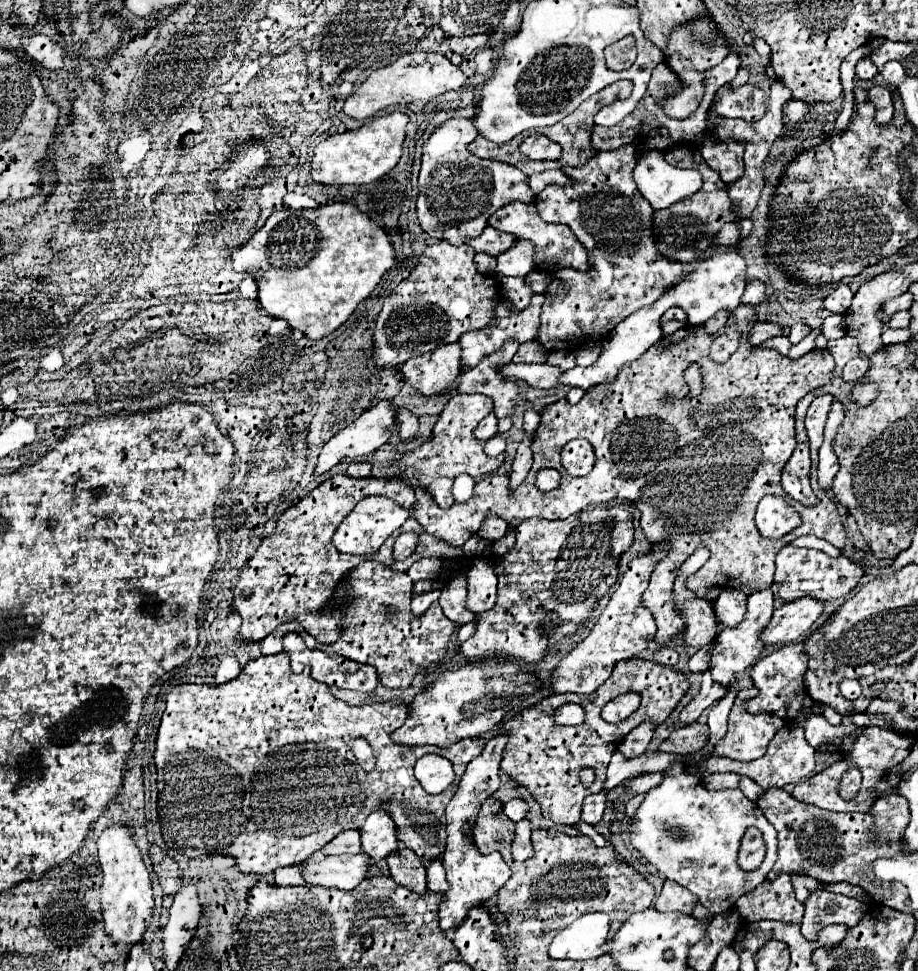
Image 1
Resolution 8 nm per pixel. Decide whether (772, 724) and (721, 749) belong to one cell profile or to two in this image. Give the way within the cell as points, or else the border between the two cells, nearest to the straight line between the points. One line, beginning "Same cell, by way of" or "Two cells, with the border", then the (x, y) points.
Same cell, by way of (755, 723)

